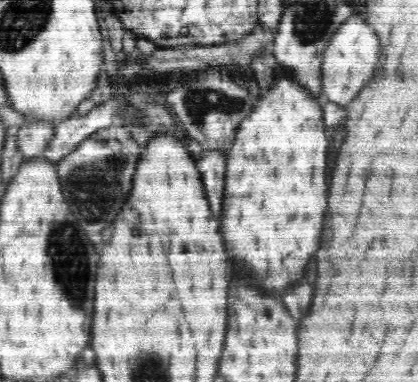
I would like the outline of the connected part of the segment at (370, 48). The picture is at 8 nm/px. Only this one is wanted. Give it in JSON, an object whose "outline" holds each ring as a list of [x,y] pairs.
{"outline":[[[357,16],[347,18],[330,38],[322,56],[321,96],[323,100],[329,100],[341,106],[351,102],[365,88],[365,82],[373,78],[373,70],[377,66],[379,54],[381,54],[381,44],[379,44],[379,38],[373,34],[371,26]]]}

